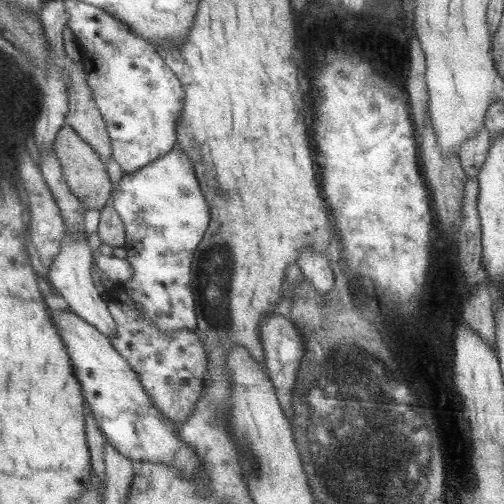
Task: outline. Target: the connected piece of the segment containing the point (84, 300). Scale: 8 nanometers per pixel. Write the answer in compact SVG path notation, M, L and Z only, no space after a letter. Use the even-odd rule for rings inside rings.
M66 232L62 252L51 268L46 283L58 288L59 294L70 304L69 308L111 339L111 336L116 333L116 321L109 311L108 303L102 299L102 294L98 292L92 281L90 273L94 266L94 252L88 245L88 237L89 235L84 233Z

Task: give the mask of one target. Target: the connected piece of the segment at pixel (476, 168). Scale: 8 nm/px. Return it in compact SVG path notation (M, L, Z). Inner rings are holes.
M483 126L480 132L469 136L467 142L459 148L459 159L467 178L475 178L476 176L477 179L478 173L486 162L491 141L490 133Z

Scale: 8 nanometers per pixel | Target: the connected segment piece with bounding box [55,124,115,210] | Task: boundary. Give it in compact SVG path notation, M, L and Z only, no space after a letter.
M70 124L66 125L56 141L55 150L63 162L71 189L84 203L86 210L102 210L106 205L112 203L112 192L114 192L115 184L110 182L106 164L98 151L95 150L95 147L80 136L79 131Z

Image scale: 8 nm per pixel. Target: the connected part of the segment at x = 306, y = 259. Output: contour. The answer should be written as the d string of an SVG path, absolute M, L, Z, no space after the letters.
M307 246L306 250L301 252L297 264L304 274L303 278L307 278L319 294L327 294L334 286L334 273L326 253L314 252Z

